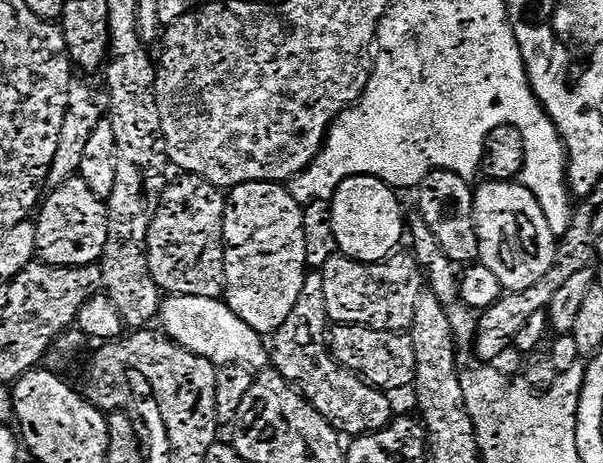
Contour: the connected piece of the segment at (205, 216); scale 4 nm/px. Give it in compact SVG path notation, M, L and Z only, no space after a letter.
M191 175L177 176L173 185L164 189L160 202L156 205L156 214L151 214L146 238L146 256L148 274L154 283L168 295L198 295L199 297L220 297L225 292L224 280L224 207L226 197L221 190Z

